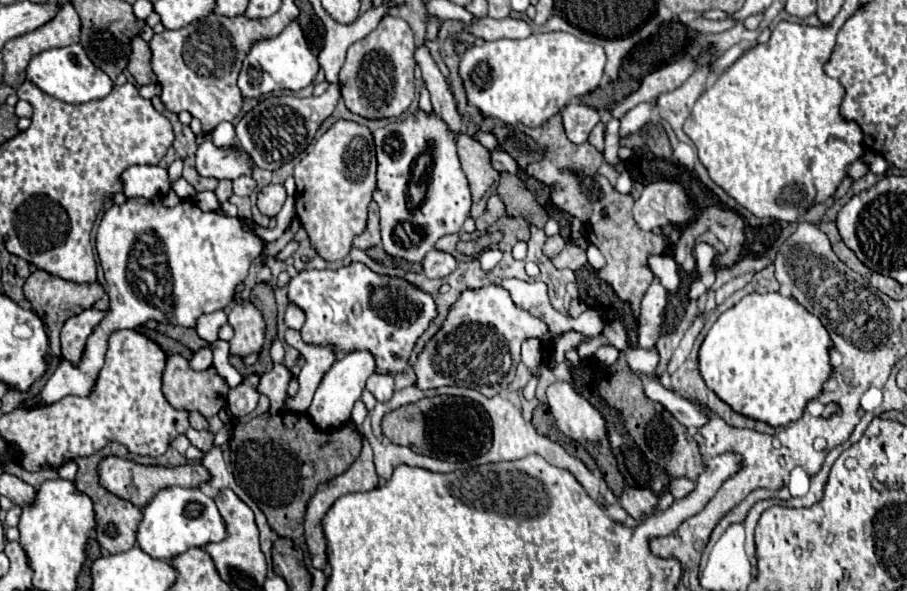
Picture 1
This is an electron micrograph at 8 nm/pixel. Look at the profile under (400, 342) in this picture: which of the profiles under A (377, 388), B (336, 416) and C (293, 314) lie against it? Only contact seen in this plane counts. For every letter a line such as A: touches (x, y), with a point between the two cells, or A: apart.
A: touches (382, 374)
B: touches (370, 352)
C: touches (303, 312)

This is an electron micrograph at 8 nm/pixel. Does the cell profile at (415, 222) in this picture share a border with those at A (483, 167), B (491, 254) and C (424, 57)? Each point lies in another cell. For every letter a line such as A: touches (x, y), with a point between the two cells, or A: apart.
A: touches (464, 174)
B: apart
C: touches (443, 121)

